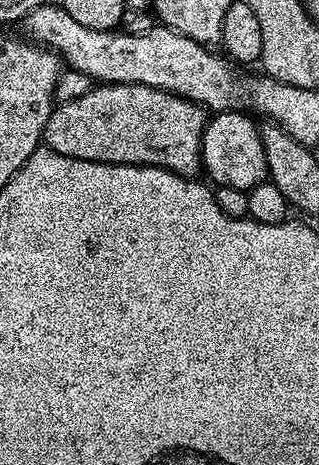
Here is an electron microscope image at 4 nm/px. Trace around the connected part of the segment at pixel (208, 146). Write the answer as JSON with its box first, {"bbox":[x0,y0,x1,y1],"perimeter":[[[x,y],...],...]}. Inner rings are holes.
{"bbox":[201,112,269,192],"perimeter":[[[218,112],[206,123],[201,139],[201,167],[207,173],[208,179],[214,185],[230,184],[239,190],[248,192],[256,184],[266,183],[269,171],[267,170],[267,154],[263,154],[263,142],[261,141],[261,129],[255,123],[254,117],[244,112]]]}

